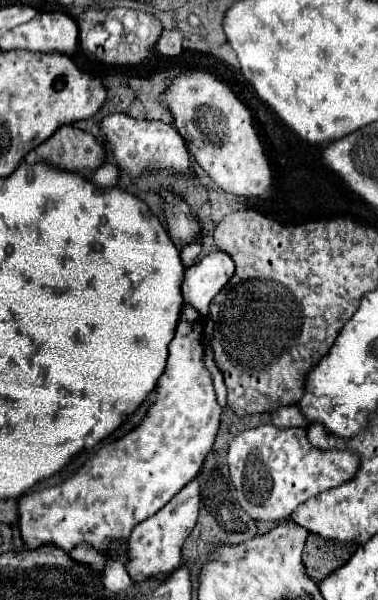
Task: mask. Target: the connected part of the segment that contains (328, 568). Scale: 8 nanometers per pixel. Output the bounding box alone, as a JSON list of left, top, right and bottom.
[305,535,355,583]

